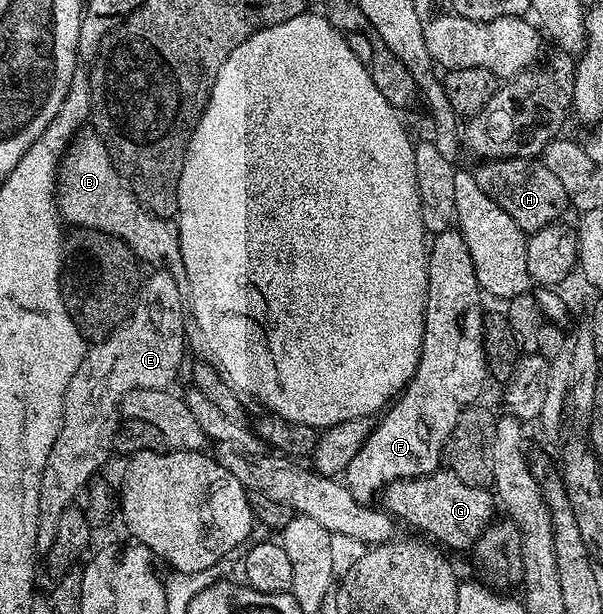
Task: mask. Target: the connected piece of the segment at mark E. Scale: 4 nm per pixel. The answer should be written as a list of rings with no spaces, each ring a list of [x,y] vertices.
[[[156,272],[141,281],[136,291],[139,307],[131,323],[124,325],[111,341],[105,342],[99,349],[92,351],[76,377],[72,379],[71,389],[68,390],[66,413],[64,415],[64,431],[60,434],[56,447],[50,448],[50,456],[46,456],[46,468],[42,468],[40,487],[38,488],[38,536],[36,537],[37,555],[47,555],[50,544],[54,544],[54,531],[58,529],[58,516],[66,512],[81,497],[82,488],[87,487],[84,478],[91,474],[92,469],[104,459],[108,449],[108,439],[112,435],[113,418],[117,402],[123,402],[127,390],[154,388],[162,390],[171,387],[180,365],[184,362],[184,322],[180,319],[180,304],[184,296],[173,276],[166,272]]]

